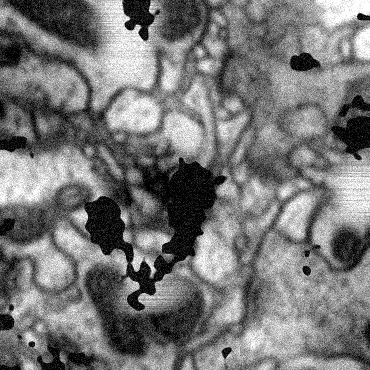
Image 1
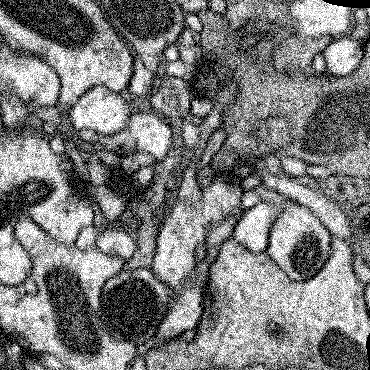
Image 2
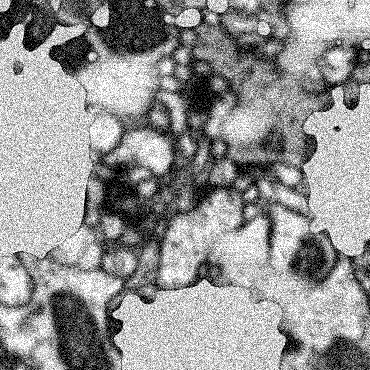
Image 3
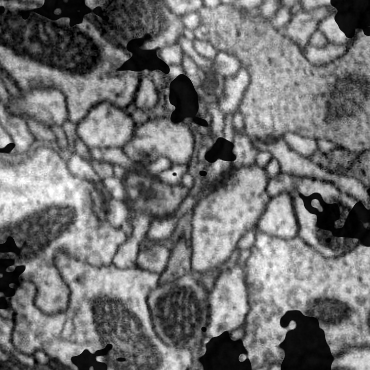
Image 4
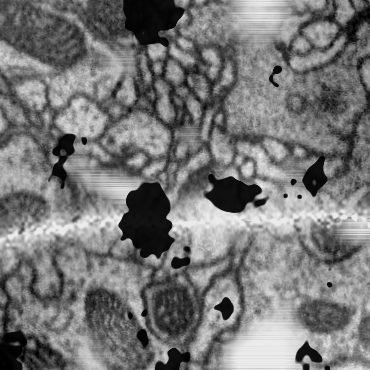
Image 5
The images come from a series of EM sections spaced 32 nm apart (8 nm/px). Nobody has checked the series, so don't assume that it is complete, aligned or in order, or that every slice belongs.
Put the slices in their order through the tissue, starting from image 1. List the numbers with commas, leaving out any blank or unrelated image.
1, 2, 3, 4, 5

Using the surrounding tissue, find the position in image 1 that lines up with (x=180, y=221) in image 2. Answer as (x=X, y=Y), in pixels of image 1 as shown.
(x=218, y=217)

